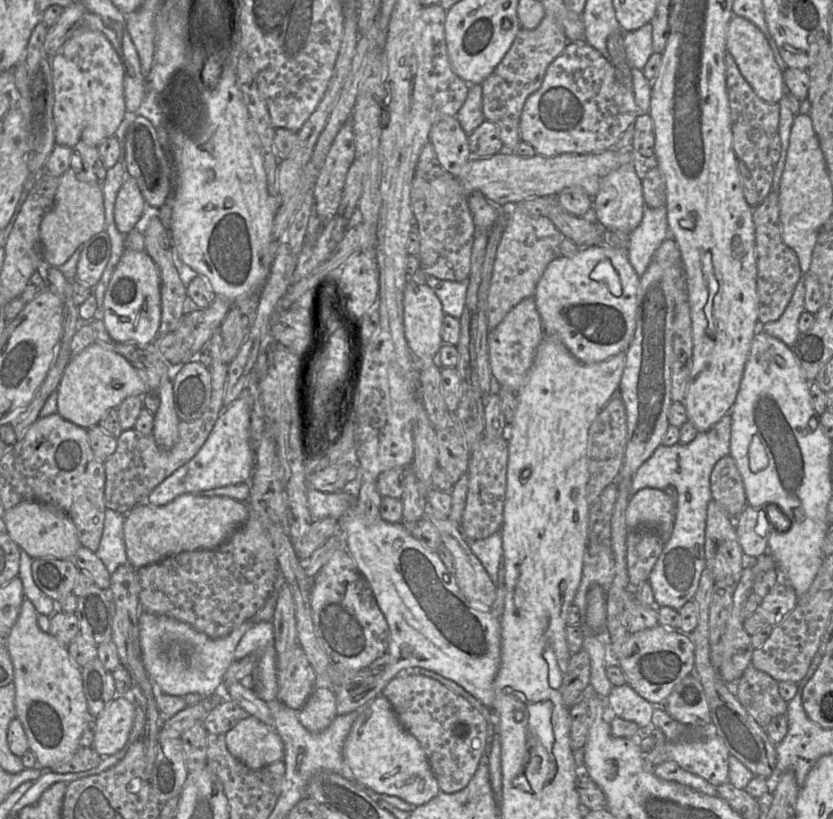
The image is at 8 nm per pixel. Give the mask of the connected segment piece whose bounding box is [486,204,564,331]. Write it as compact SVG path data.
M506 204L501 209L506 214L506 226L497 248L493 273L488 292L486 316L488 331L494 329L519 302L533 298L537 283L551 261L562 256L560 243L564 238L548 217L533 218L522 207L522 204Z

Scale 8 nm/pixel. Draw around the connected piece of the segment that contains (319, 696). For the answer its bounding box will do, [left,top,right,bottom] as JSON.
[298,687,336,734]

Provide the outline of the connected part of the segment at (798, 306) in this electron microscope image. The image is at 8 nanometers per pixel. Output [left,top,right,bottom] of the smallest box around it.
[759,275,805,348]

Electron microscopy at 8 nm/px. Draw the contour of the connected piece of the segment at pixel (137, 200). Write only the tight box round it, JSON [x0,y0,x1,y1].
[114,177,147,235]

